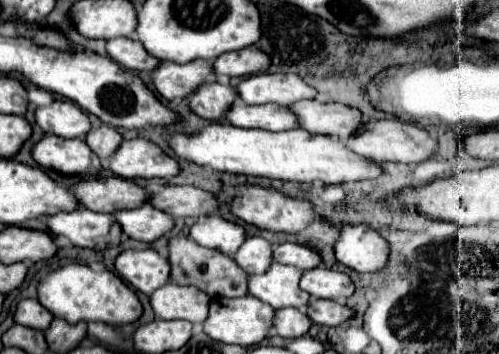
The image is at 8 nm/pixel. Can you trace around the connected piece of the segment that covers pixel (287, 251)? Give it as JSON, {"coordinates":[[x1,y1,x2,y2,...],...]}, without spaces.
{"coordinates":[[285,242,285,244,277,246,273,252,273,258,279,264,291,264,291,266,297,266,299,270,311,270,323,262,321,256,315,250,311,250,309,246,293,244,293,242]]}

